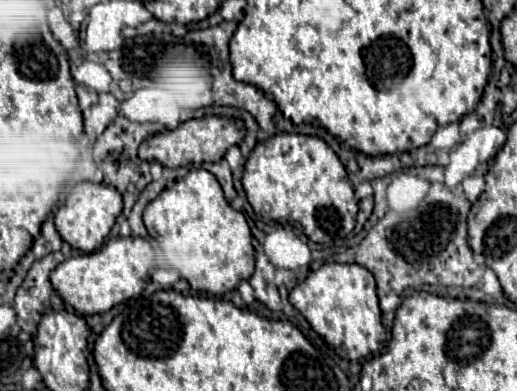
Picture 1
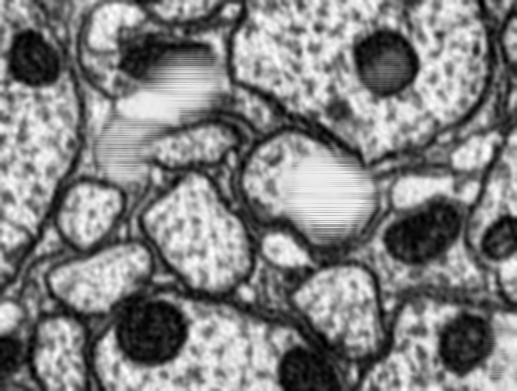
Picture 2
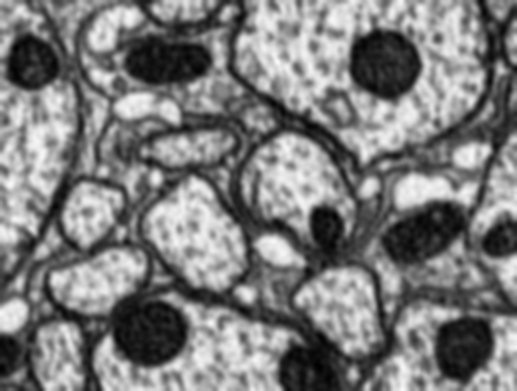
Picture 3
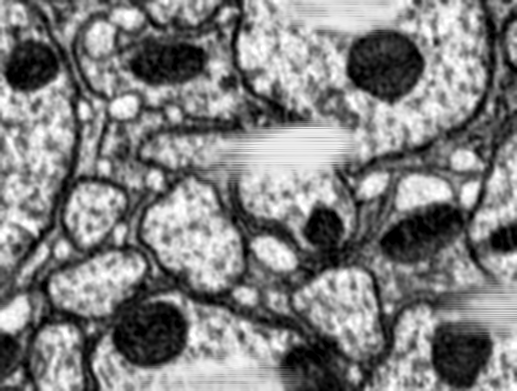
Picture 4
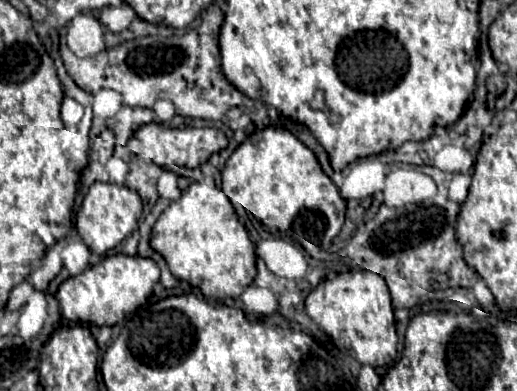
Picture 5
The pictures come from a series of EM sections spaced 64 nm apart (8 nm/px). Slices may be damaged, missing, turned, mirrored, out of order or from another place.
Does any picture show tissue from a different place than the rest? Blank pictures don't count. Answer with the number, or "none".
none

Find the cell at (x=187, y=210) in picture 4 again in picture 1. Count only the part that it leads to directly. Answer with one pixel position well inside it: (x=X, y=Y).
(x=207, y=240)

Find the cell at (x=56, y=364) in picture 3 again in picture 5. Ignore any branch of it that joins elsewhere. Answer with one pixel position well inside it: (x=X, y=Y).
(x=68, y=373)

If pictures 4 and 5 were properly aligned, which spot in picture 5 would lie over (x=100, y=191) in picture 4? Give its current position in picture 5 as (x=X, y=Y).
(x=113, y=195)

